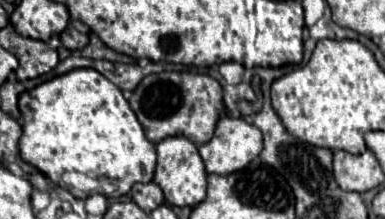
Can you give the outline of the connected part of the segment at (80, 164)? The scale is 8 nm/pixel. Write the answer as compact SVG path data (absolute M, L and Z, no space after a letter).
M78 68L68 74L56 76L30 92L20 96L20 112L24 118L24 132L20 138L20 154L22 160L36 166L42 174L46 174L54 184L64 186L62 174L76 170L84 172L96 180L110 182L116 186L120 196L128 194L136 182L152 182L156 168L156 146L144 136L144 130L132 112L128 100L122 96L122 90L114 86L108 78L90 68Z

